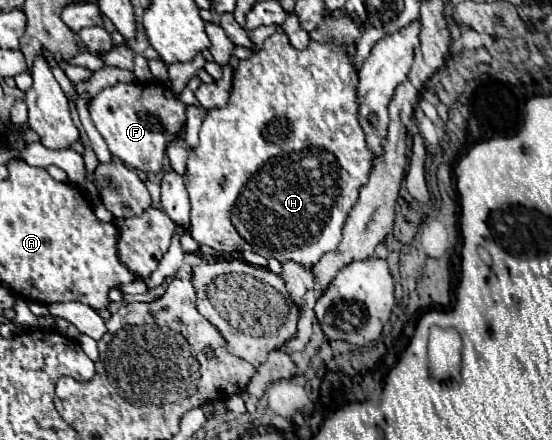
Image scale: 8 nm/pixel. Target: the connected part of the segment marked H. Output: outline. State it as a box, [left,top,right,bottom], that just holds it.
[185,34,373,266]

